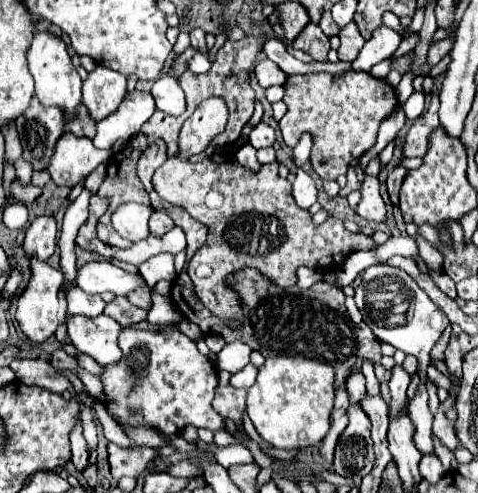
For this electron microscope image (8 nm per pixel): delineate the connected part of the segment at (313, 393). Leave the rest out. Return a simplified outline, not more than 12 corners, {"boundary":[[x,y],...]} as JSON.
{"boundary":[[271,356],[247,394],[275,448],[317,446],[329,430],[335,372]]}

